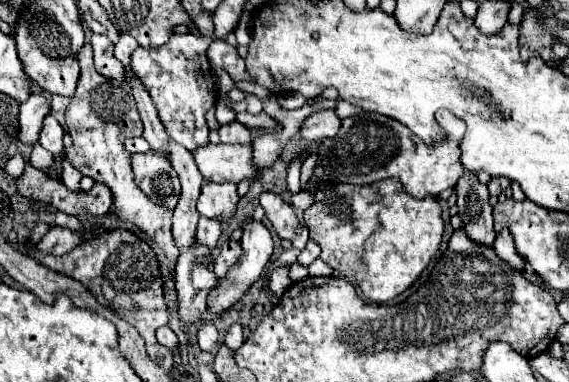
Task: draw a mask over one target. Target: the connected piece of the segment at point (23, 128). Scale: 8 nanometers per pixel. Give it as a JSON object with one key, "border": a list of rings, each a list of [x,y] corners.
{"border":[[[38,91],[34,95],[30,95],[30,99],[20,105],[20,141],[24,145],[38,143],[42,119],[48,113],[50,113],[48,99]]]}

